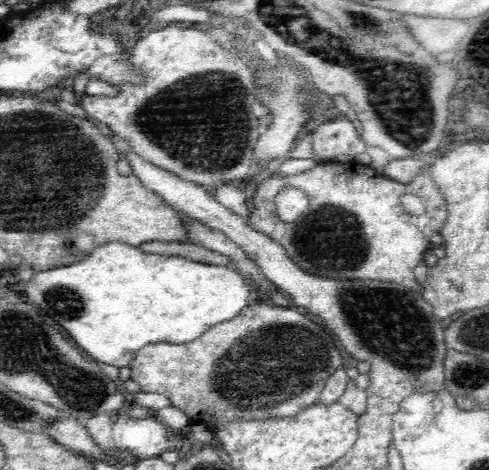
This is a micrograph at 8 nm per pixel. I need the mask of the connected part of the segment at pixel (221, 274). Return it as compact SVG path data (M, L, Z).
M121 241L94 246L87 257L59 269L39 272L27 283L27 295L41 305L46 317L61 323L75 343L98 364L130 367L141 348L151 344L184 345L201 337L211 327L236 317L249 299L250 287L244 276L220 265L205 265L177 255L153 255Z

